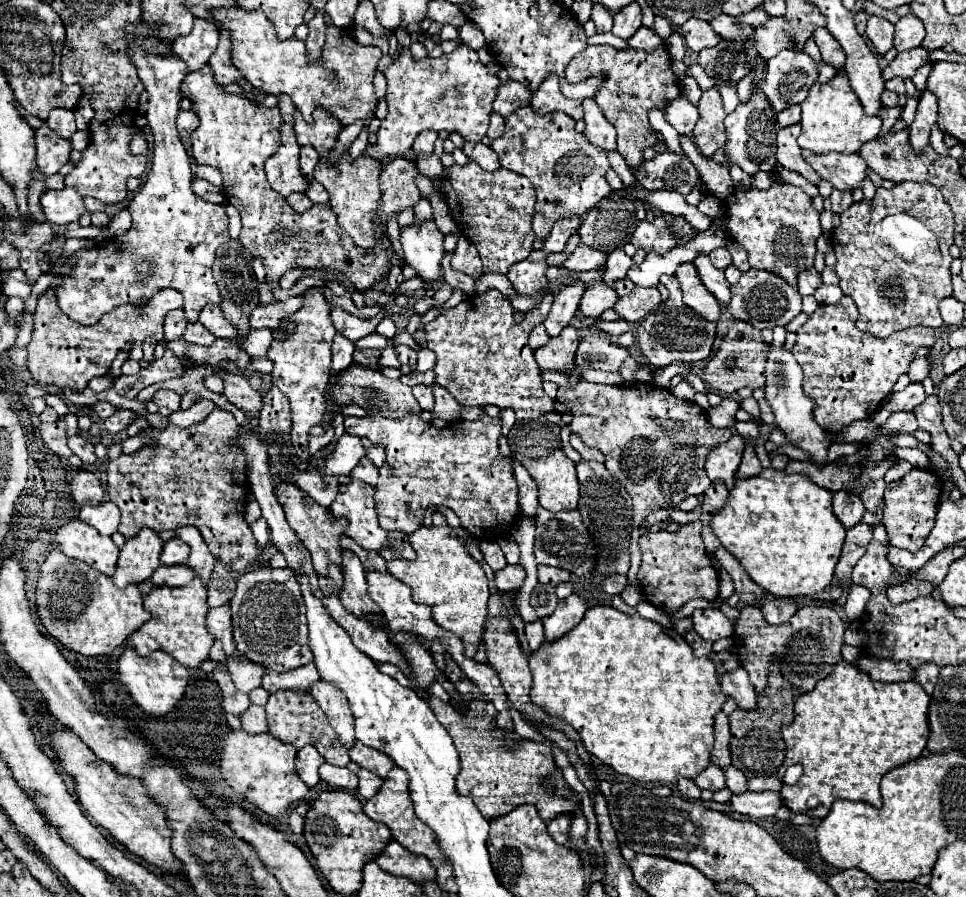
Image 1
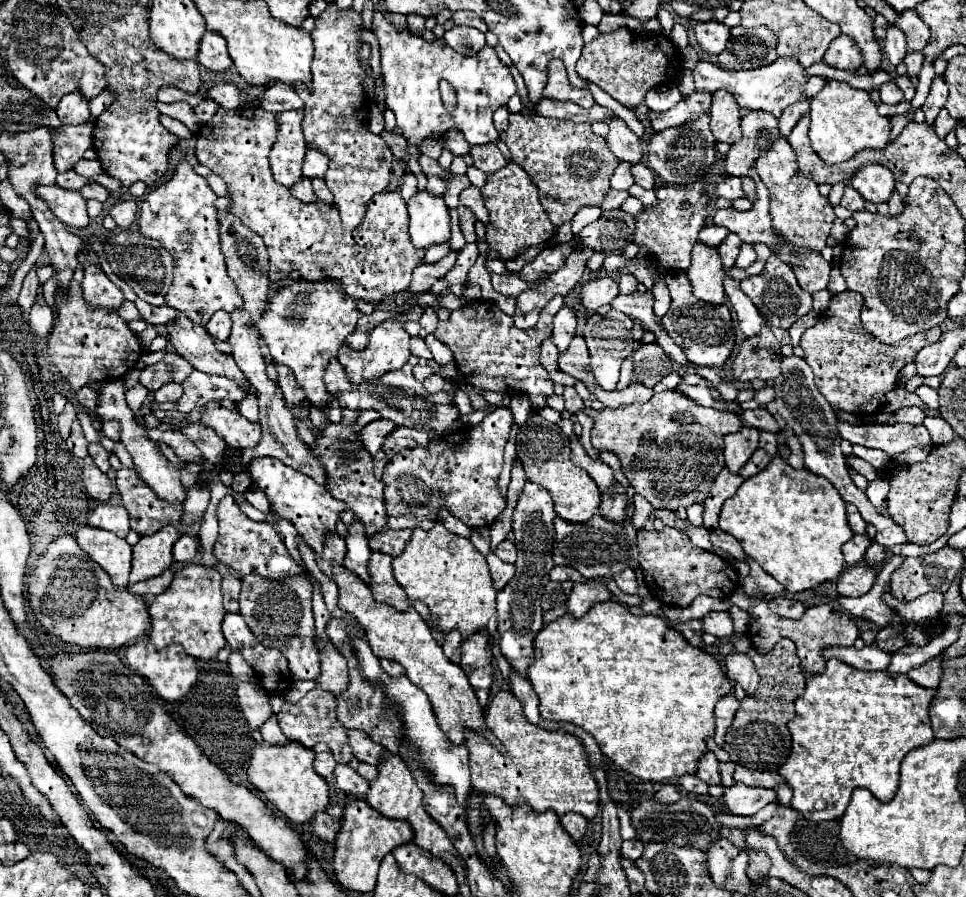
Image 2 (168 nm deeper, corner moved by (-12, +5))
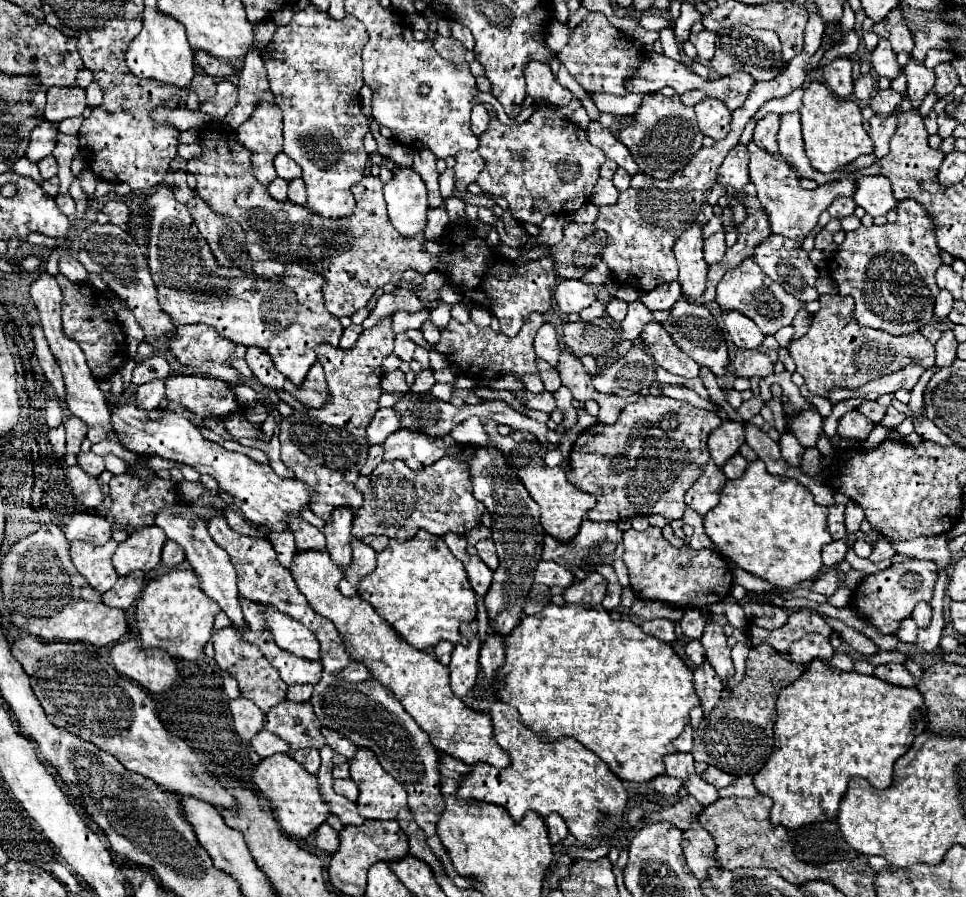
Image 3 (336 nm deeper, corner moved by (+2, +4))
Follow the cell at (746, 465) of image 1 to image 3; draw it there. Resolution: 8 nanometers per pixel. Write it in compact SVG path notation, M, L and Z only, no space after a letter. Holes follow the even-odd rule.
M737 453L737 455L733 455L733 459L729 459L729 463L725 463L723 473L727 475L727 479L737 479L745 473L745 469L747 469L747 461L743 455Z

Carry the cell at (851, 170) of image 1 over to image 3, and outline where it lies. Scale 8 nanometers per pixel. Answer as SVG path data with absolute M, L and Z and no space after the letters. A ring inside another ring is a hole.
M869 175L857 179L853 201L863 207L871 217L887 215L887 211L897 205L891 191L891 183L885 175Z

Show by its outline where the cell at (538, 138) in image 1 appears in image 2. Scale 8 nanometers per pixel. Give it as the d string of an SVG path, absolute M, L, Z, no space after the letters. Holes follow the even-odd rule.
M511 114L509 128L501 140L511 150L513 162L519 164L539 190L543 210L549 214L553 226L571 222L575 212L583 206L601 206L611 190L609 178L619 160L605 146L605 138L593 134L591 124L575 124L567 120Z

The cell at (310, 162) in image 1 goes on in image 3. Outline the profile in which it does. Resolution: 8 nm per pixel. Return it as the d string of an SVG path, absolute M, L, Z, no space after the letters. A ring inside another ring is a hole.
M279 153L279 155L275 157L275 169L277 169L277 175L279 175L281 179L287 179L287 181L303 175L303 173L301 173L301 167L299 167L289 155L285 155L285 153Z

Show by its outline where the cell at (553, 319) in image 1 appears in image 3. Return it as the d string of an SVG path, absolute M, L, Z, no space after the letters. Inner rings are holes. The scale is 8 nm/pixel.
M543 323L541 329L535 335L535 353L537 353L537 357L545 359L547 363L551 363L555 367L559 351L561 351L561 347L559 347L555 327L551 323Z

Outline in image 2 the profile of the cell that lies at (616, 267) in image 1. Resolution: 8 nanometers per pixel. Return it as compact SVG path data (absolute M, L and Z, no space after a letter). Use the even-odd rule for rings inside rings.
M625 274L619 278L619 288L623 294L635 294L637 292L637 280L631 274Z

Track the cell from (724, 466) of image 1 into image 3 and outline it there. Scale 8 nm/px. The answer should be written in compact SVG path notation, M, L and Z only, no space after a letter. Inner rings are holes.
M723 421L721 427L711 431L709 435L709 453L717 467L723 467L745 443L745 431L741 423L735 421Z

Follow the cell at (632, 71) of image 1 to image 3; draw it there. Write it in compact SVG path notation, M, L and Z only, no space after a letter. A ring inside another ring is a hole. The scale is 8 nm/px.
M589 13L587 19L573 29L567 47L557 55L557 59L587 93L599 91L627 95L627 81L639 71L645 55L647 53L637 47L635 41L625 37L625 33L613 27L603 13Z

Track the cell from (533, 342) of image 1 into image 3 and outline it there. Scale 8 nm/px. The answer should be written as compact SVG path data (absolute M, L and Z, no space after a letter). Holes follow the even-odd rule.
M537 359L537 369L539 369L539 377L545 383L547 391L557 391L561 387L561 379L557 375L557 371L543 359Z

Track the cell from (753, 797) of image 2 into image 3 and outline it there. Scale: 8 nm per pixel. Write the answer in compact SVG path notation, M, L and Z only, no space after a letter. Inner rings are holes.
M693 773L693 775L689 777L689 781L685 783L685 787L687 787L687 791L689 791L703 807L709 807L709 805L713 805L713 803L719 799L717 787L711 785L711 783L707 783L705 779L701 779L697 773Z

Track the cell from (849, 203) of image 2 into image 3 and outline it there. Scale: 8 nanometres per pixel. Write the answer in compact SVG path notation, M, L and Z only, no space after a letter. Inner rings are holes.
M837 197L831 205L829 205L829 215L835 217L835 219L841 219L841 217L847 217L847 215L853 215L855 211L855 201L851 197Z

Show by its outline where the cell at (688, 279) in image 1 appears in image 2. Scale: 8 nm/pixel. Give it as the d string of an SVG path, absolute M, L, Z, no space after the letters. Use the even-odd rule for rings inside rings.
M697 242L693 246L693 260L687 270L687 278L691 280L693 294L709 304L723 304L725 290L723 290L723 274L725 268L715 248Z

